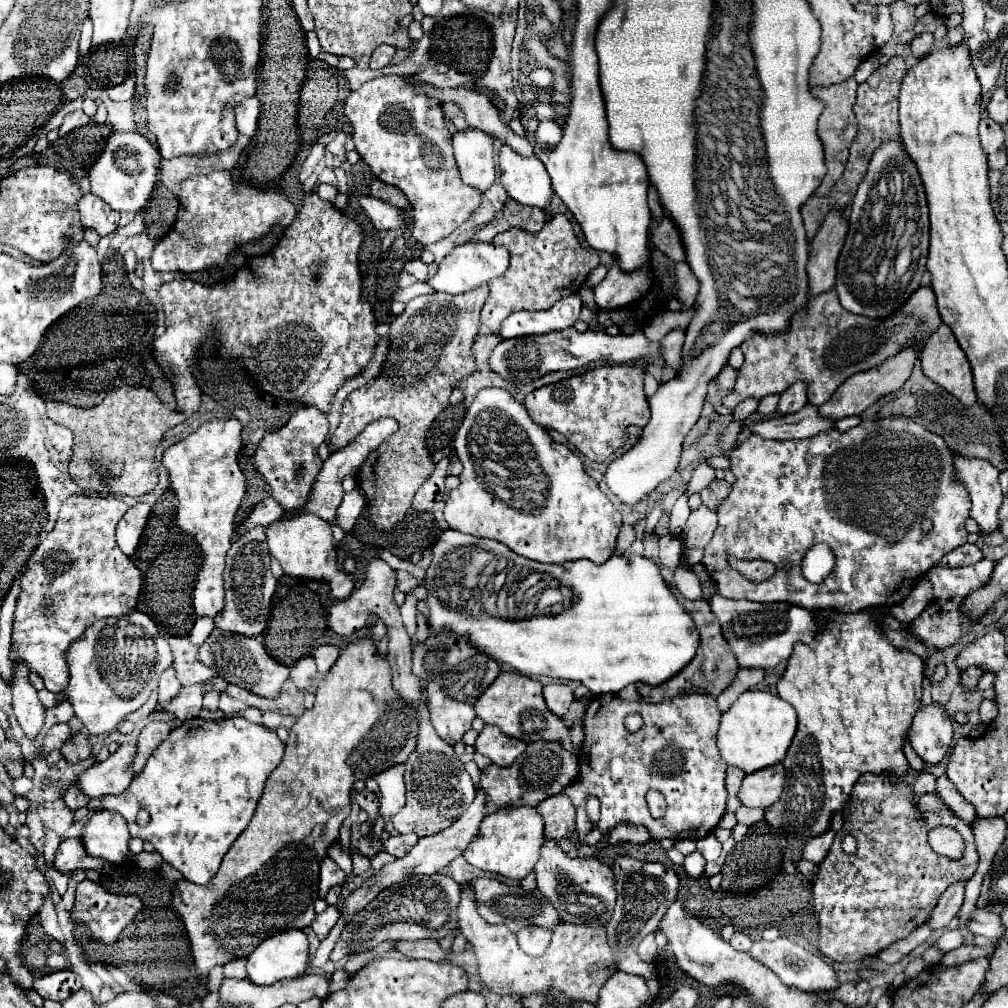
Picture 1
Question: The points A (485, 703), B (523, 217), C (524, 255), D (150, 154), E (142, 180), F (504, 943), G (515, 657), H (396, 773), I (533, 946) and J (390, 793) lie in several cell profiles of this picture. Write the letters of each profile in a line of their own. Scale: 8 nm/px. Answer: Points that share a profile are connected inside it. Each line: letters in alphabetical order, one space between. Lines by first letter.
A
B
C
D E
F
G
H J
I

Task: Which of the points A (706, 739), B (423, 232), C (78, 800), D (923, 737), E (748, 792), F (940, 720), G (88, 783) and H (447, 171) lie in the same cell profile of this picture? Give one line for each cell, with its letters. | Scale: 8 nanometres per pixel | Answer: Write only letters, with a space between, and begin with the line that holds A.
A
B H
C
D F
E
G

